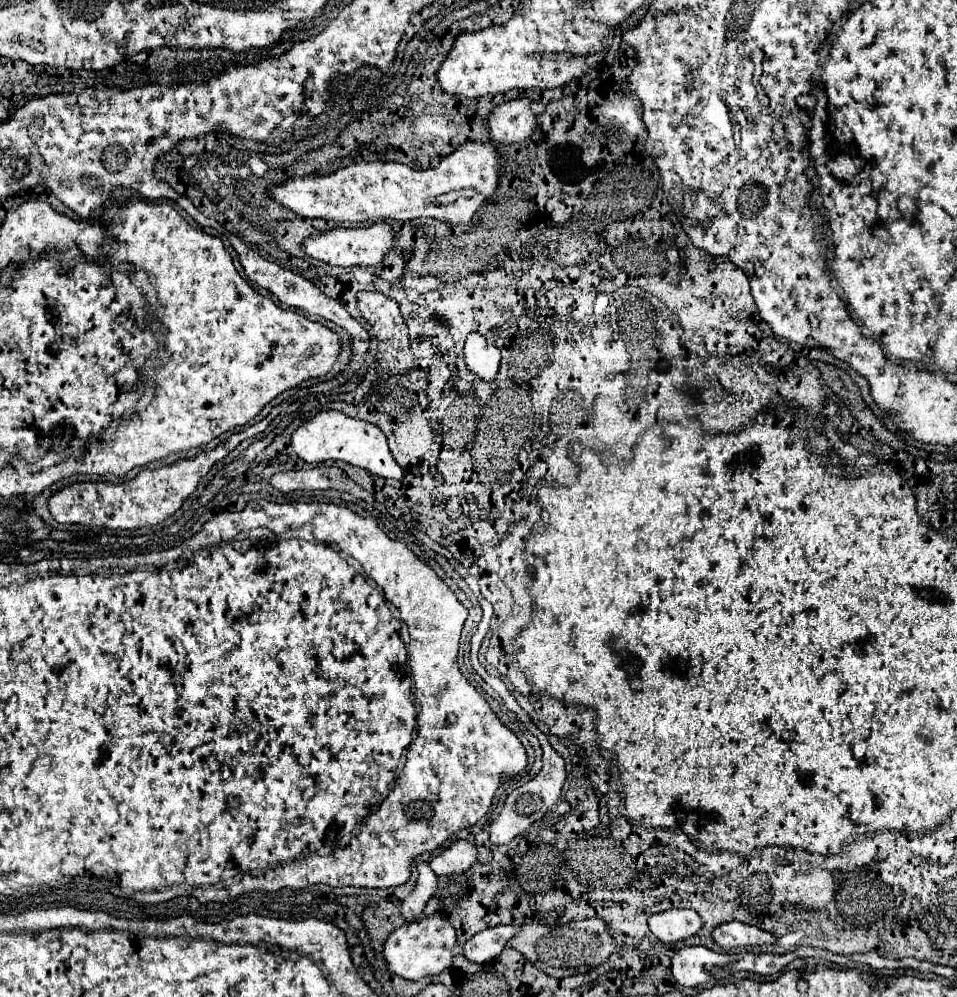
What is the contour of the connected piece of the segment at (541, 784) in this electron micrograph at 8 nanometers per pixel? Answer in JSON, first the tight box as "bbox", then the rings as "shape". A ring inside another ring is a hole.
{"bbox":[489,720,565,844],"shape":[[[527,720],[525,726],[527,726],[527,730],[529,730],[529,732],[539,740],[539,744],[541,744],[541,750],[543,750],[543,768],[539,770],[539,774],[537,774],[533,780],[529,780],[527,784],[519,786],[517,790],[513,790],[513,792],[507,796],[501,814],[499,814],[499,816],[491,822],[491,826],[489,826],[489,842],[491,842],[491,844],[509,844],[517,834],[521,834],[523,830],[527,830],[535,820],[543,818],[543,814],[545,814],[545,812],[553,806],[553,802],[559,798],[561,788],[563,788],[563,782],[565,782],[565,760],[549,746],[545,734],[543,734],[531,720]]]}

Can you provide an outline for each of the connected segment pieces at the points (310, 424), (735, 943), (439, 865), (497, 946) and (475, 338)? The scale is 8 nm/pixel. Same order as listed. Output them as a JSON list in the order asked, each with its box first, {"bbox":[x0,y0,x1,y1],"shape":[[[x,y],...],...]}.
[{"bbox":[291,410,403,478],"shape":[[[329,410],[329,412],[317,412],[311,420],[301,424],[293,436],[291,436],[291,446],[295,454],[305,460],[305,462],[329,462],[329,460],[343,460],[347,464],[367,468],[371,474],[383,476],[383,478],[403,478],[401,466],[395,462],[389,446],[387,446],[387,436],[383,430],[367,420],[351,418],[339,410]]]},{"bbox":[713,920,777,950],"shape":[[[737,920],[715,926],[713,928],[713,940],[723,950],[741,948],[741,946],[757,946],[757,944],[775,944],[777,942],[773,934],[769,934],[757,926],[737,922]]]},{"bbox":[429,840,477,876],"shape":[[[457,840],[437,856],[429,860],[431,870],[437,876],[453,874],[453,872],[465,872],[471,868],[471,864],[477,862],[477,850],[467,840]]]},{"bbox":[463,926,517,962],"shape":[[[495,926],[469,938],[463,946],[463,956],[471,962],[489,962],[501,954],[507,940],[517,934],[517,926]]]},{"bbox":[465,332,499,380],"shape":[[[471,332],[465,340],[465,362],[467,368],[483,380],[493,380],[499,370],[499,348],[489,344],[479,332]]]}]

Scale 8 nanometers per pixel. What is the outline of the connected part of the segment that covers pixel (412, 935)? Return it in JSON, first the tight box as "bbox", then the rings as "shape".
{"bbox":[383,916,457,980],"shape":[[[423,916],[415,922],[403,924],[397,930],[393,930],[383,944],[383,958],[385,958],[387,970],[407,980],[421,980],[423,976],[439,974],[451,966],[455,940],[457,940],[457,934],[445,918]]]}

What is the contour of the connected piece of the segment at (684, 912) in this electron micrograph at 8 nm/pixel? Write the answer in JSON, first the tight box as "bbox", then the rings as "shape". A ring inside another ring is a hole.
{"bbox":[649,908,701,942],"shape":[[[669,908],[665,912],[657,912],[649,918],[649,930],[661,942],[679,942],[687,936],[693,936],[701,928],[701,918],[695,910],[687,908]]]}

